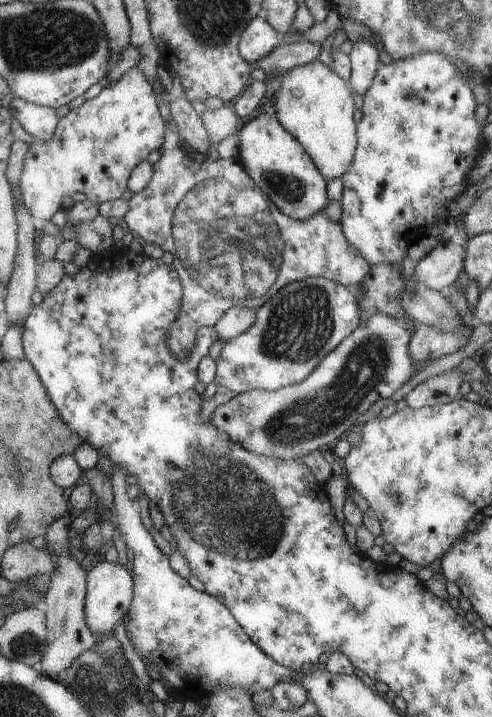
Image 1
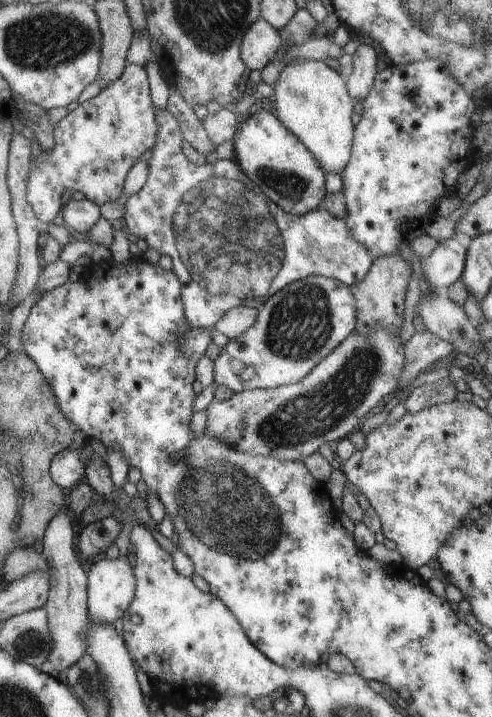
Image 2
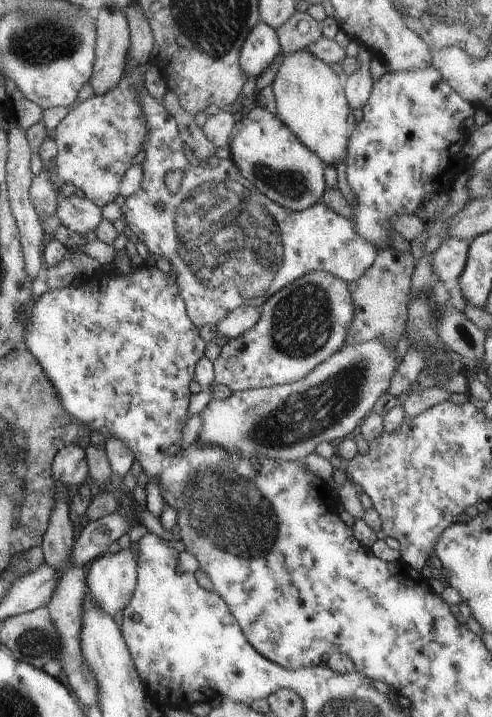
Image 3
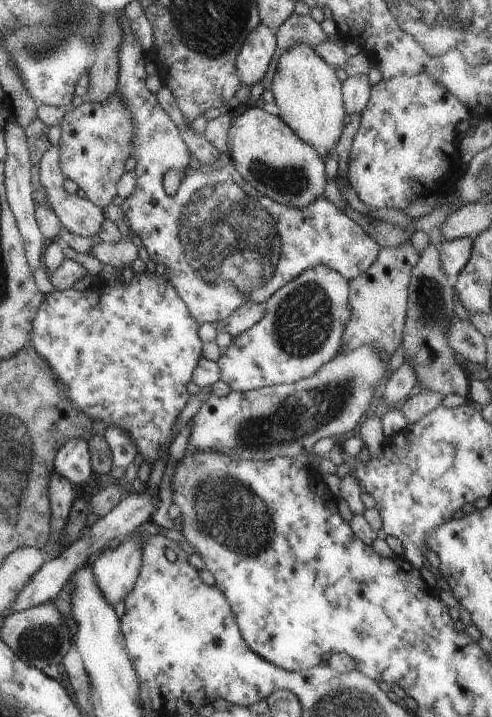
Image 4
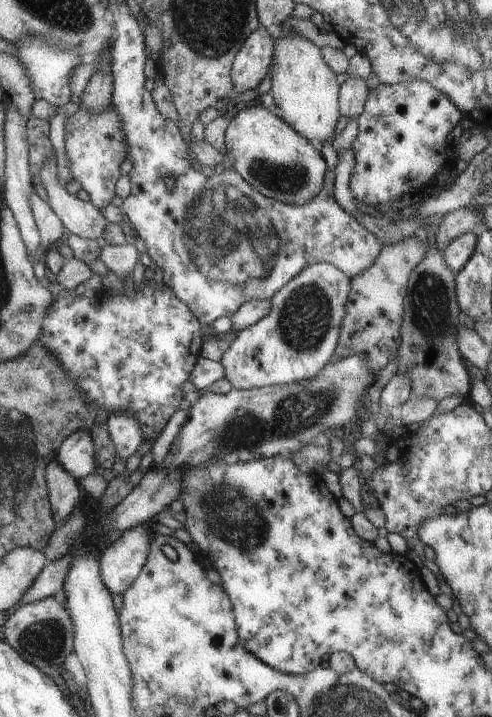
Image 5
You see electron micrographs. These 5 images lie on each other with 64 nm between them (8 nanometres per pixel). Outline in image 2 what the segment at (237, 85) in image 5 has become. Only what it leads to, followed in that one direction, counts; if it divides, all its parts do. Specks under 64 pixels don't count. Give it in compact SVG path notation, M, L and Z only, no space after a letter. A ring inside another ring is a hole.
M259 18L249 25L240 42L242 63L251 70L261 70L283 44L282 38L270 24Z

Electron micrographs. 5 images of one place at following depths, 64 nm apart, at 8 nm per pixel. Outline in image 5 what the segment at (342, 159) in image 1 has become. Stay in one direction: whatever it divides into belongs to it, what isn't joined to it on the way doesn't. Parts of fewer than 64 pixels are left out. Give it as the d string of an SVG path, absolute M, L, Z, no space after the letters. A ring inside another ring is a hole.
M293 31L273 39L269 94L278 106L279 117L304 136L320 154L321 142L329 142L339 118L336 74L327 66L321 48Z

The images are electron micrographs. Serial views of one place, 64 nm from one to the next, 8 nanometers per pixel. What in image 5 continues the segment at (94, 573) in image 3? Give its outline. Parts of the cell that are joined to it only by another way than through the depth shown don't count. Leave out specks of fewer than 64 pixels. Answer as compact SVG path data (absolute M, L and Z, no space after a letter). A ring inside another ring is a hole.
M150 522L126 528L98 558L102 583L110 594L122 593L137 576L148 555Z

